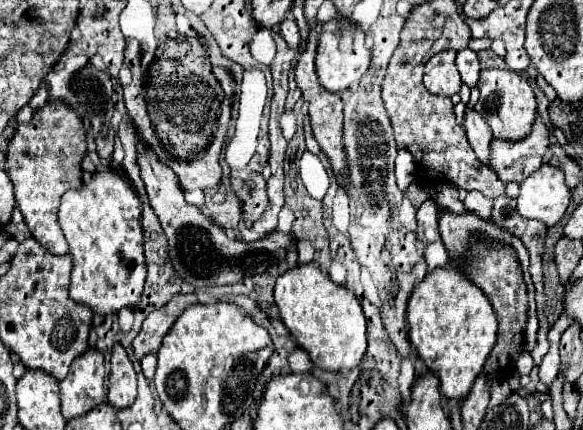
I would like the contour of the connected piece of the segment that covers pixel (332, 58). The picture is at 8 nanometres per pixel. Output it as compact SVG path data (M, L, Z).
M332 19L330 23L322 25L320 41L318 41L318 55L316 55L316 71L322 87L332 93L342 93L350 85L358 83L360 77L366 73L370 65L370 49L366 45L366 37L360 29L356 29L348 19Z

